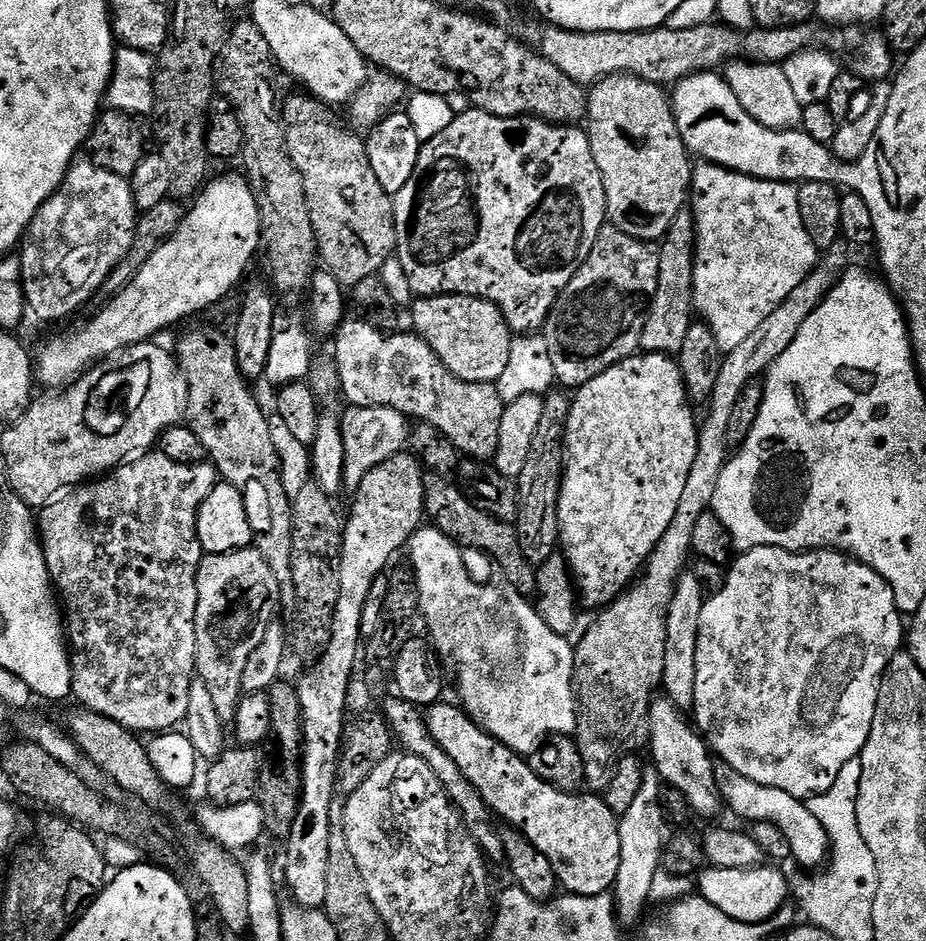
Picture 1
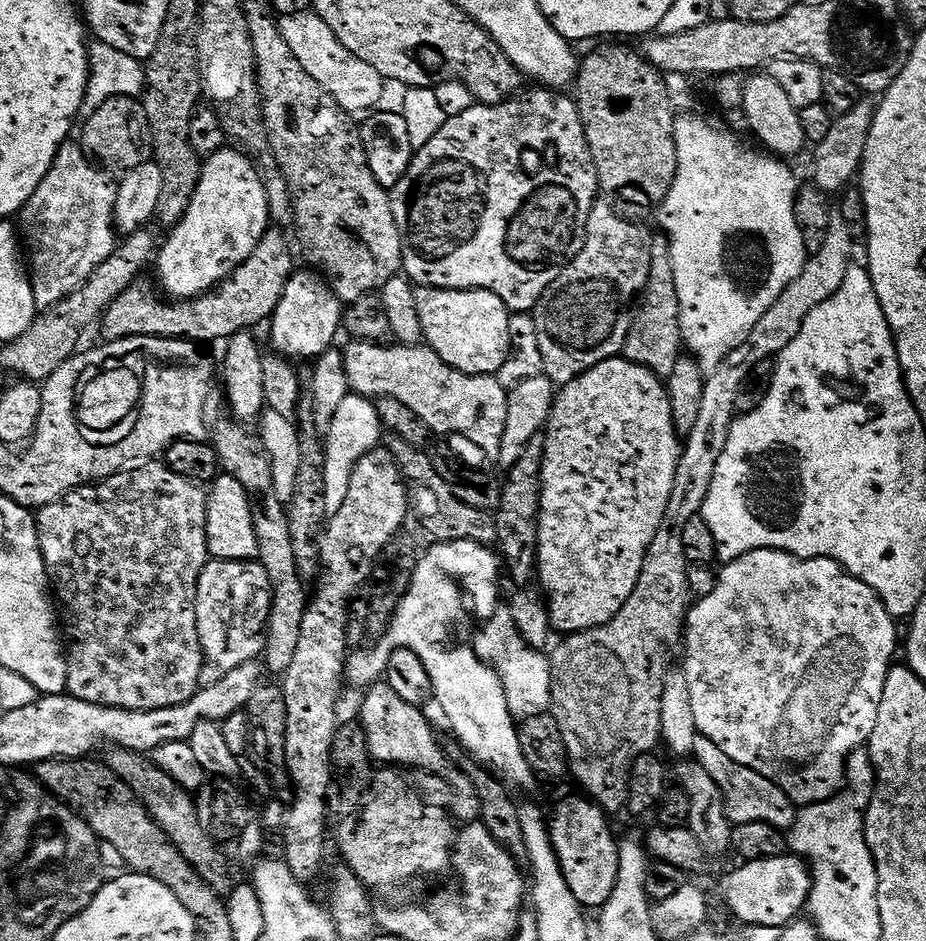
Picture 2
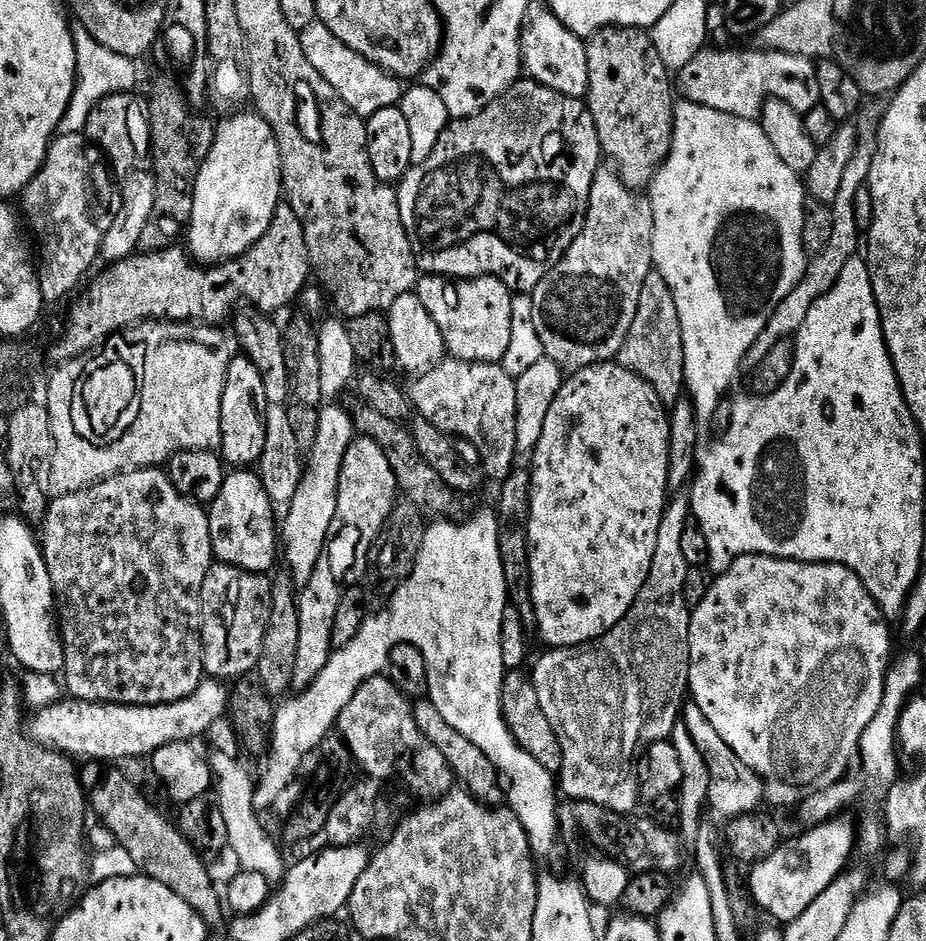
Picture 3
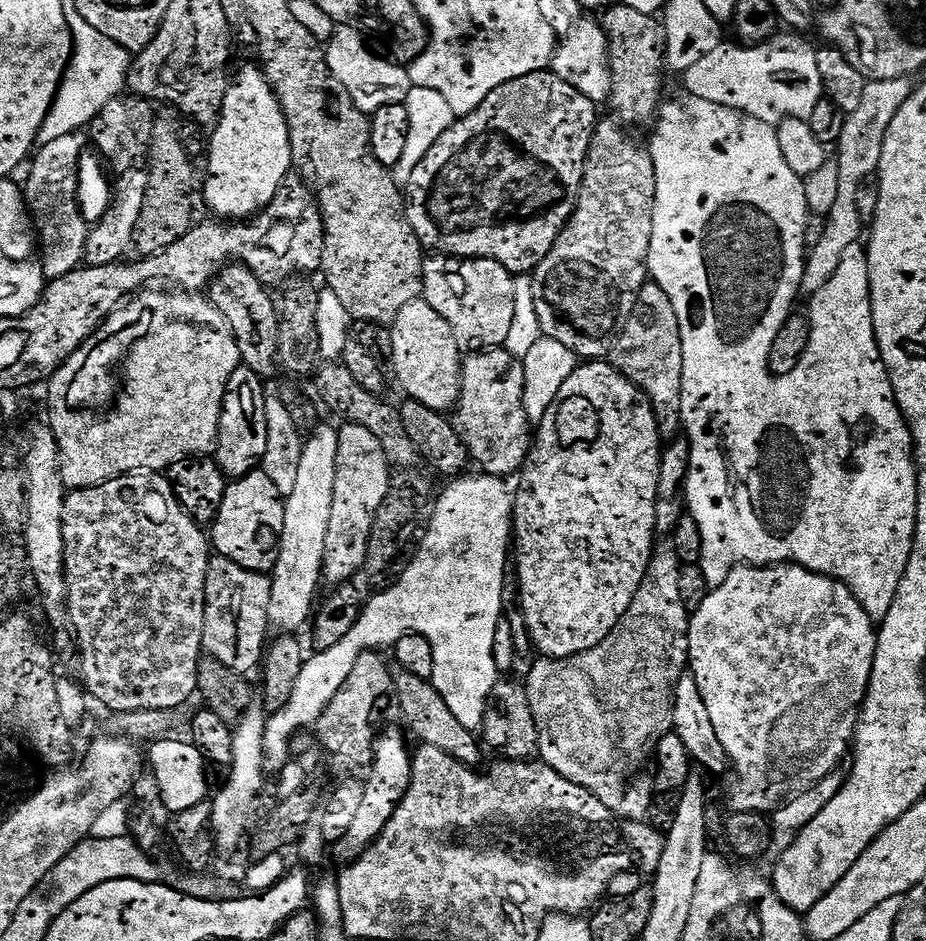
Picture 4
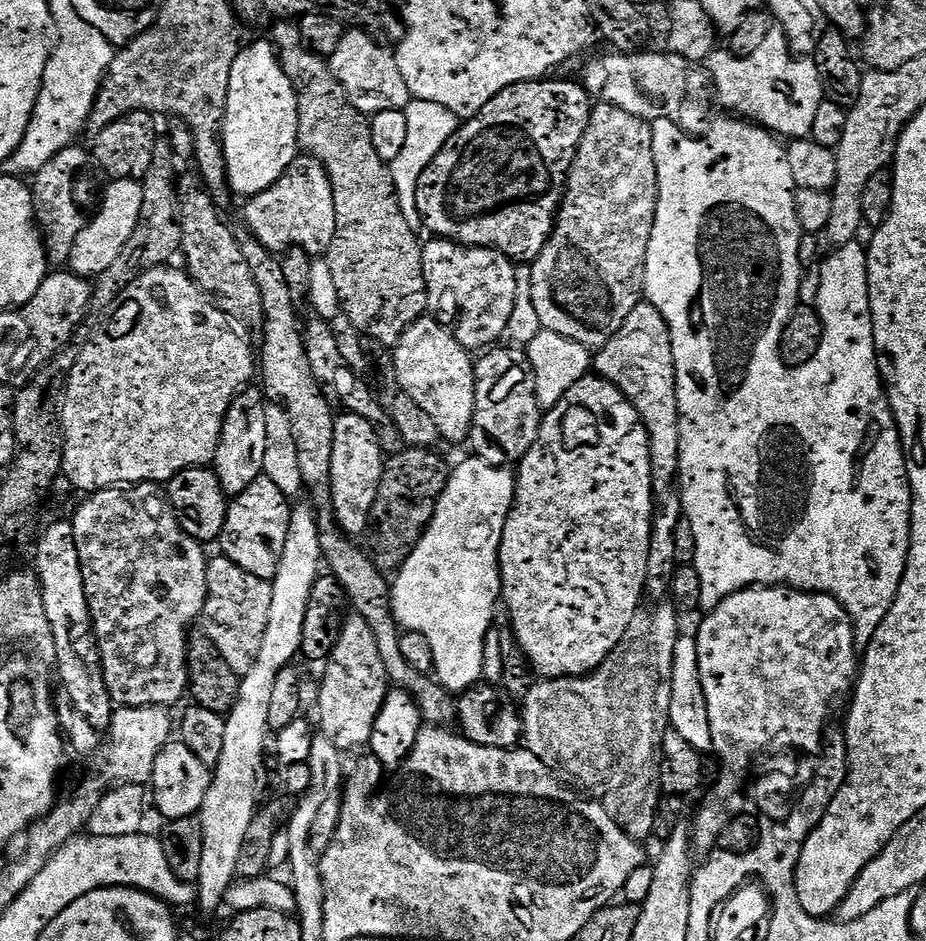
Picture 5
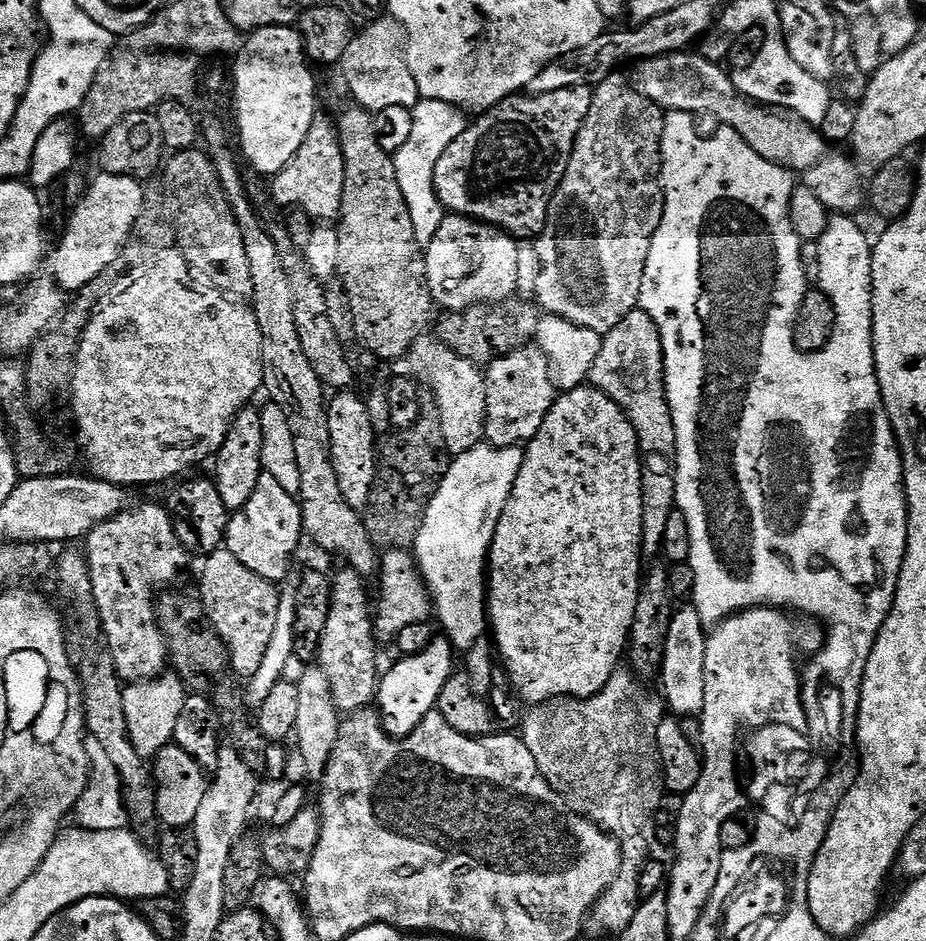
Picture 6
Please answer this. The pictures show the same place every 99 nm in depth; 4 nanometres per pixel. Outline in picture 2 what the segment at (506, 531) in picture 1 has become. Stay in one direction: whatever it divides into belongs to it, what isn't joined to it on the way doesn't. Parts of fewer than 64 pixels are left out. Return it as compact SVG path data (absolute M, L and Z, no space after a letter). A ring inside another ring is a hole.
M394 435L387 437L386 447L404 474L410 493L411 515L420 519L421 526L433 536L433 541L469 540L489 546L496 544L496 521L493 513L474 510L474 506L466 506L466 502L462 502L462 498L454 494L446 478L438 474L433 457L428 457L424 448L416 448L410 442Z

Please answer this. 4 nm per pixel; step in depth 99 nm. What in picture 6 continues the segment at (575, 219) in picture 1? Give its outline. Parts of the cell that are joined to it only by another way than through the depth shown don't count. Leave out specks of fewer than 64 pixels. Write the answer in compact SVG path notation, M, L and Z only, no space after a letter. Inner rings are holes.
M586 85L571 86L570 89L551 91L548 94L517 94L507 96L500 104L489 108L487 112L477 115L475 119L467 125L467 128L460 137L454 138L453 142L446 148L442 158L438 159L437 168L434 170L433 186L436 188L437 197L441 206L449 213L458 216L469 216L472 220L479 220L482 224L491 224L494 228L499 228L501 232L507 232L509 236L520 242L532 242L540 235L540 231L546 226L548 221L548 207L552 201L552 195L558 190L562 178L566 174L566 166L572 157L574 142L586 122L586 114L590 114L590 102L592 101L593 89Z

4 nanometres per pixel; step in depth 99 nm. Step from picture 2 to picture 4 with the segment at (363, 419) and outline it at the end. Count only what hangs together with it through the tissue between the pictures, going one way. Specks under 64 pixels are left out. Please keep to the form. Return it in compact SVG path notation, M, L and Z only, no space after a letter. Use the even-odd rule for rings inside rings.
M328 424L318 428L304 441L294 491L284 500L280 553L276 569L270 573L272 601L268 623L273 629L280 628L276 630L284 634L299 633L299 628L313 619L312 603L324 575L326 530L330 530L330 506L334 506L334 478L338 466L338 431Z

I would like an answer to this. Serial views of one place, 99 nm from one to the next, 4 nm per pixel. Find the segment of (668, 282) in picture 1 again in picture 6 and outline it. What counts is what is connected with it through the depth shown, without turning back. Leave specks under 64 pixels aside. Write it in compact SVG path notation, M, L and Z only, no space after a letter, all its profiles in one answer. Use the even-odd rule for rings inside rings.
M639 310L626 314L614 330L603 337L604 345L590 370L588 380L591 387L606 394L626 414L626 418L634 426L636 437L640 439L640 462L644 469L642 478L642 522L645 529L663 530L666 522L670 522L670 514L677 511L676 506L676 431L674 418L668 405L668 395L664 389L664 351L662 338L654 318Z

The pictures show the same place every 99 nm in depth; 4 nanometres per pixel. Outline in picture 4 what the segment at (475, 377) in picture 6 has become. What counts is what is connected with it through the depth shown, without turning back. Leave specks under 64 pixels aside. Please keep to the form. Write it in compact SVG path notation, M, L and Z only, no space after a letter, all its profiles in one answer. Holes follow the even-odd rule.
M422 298L410 302L398 314L395 322L390 326L391 345L394 354L390 361L390 367L409 399L422 402L424 406L430 407L435 412L443 414L449 413L455 409L457 401L460 399L461 378L463 376L463 355L454 338L454 332L450 324L429 303Z

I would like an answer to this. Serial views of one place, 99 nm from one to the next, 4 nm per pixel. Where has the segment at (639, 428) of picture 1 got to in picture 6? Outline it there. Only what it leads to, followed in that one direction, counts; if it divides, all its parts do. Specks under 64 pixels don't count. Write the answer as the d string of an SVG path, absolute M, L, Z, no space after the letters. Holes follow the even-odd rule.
M581 386L565 391L563 395L557 399L556 403L546 414L546 422L542 422L542 430L538 430L538 434L533 440L528 441L524 448L524 461L522 462L522 470L518 470L518 478L512 487L512 496L506 502L502 518L496 527L496 537L492 539L492 551L490 553L490 575L486 580L486 620L490 625L490 636L494 641L495 651L504 659L506 667L506 675L512 680L512 686L520 694L520 699L525 705L535 706L544 704L548 700L559 700L561 698L571 698L574 700L585 700L594 694L598 694L606 686L606 682L610 682L610 678L621 667L620 659L625 659L626 649L630 644L632 635L632 623L634 622L634 610L638 606L638 598L640 597L640 585L642 583L642 567L640 568L640 547L644 544L644 535L646 529L642 522L642 478L644 477L644 469L640 462L640 439L636 437L634 426L626 418L626 414L618 405L606 394L602 394L598 389L591 386Z

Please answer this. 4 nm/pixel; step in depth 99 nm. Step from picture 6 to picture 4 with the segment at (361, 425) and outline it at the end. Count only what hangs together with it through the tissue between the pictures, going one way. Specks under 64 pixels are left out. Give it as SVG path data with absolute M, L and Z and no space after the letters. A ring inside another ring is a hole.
M345 423L338 431L338 466L334 478L334 506L330 506L330 530L326 530L326 554L323 579L335 586L344 586L357 571L363 569L368 557L368 543L374 526L374 518L384 507L390 483L390 465L382 450L382 442L366 430L366 426Z

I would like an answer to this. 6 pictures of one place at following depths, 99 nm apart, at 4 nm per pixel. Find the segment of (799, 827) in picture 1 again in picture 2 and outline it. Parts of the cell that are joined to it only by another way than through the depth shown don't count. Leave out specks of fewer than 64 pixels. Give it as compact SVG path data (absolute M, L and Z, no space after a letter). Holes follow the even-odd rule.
M706 736L699 737L694 756L722 790L726 814L733 825L742 822L770 822L776 828L788 830L795 824L797 805L792 803L792 799L774 781L761 778L749 768L740 767Z

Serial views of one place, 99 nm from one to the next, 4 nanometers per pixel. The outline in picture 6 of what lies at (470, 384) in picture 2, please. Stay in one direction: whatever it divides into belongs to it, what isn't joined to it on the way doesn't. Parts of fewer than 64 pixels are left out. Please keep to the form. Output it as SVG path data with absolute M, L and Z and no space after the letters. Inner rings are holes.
M535 346L519 348L499 357L487 367L488 421L484 440L493 448L515 448L527 445L542 430L546 414L558 399L556 381L546 354Z

